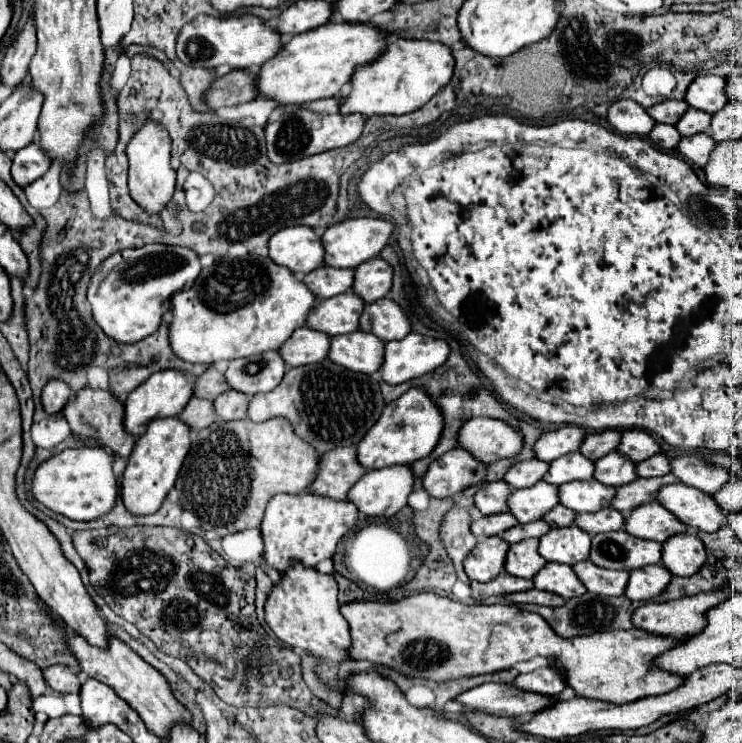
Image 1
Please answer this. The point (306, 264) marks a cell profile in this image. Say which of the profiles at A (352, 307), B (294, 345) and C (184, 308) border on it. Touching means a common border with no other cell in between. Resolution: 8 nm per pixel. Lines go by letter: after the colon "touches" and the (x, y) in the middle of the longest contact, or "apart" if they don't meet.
A: apart
B: apart
C: touches (284, 266)

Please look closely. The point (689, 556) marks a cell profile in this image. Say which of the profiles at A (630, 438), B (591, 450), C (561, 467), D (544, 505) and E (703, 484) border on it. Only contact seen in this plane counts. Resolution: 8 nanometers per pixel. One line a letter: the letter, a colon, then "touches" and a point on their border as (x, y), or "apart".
A: apart
B: apart
C: apart
D: apart
E: apart

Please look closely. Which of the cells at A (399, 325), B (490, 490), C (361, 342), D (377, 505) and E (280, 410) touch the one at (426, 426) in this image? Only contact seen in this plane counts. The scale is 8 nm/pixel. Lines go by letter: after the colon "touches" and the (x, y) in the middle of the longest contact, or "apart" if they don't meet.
A: apart
B: apart
C: apart
D: touches (388, 467)
E: touches (371, 426)

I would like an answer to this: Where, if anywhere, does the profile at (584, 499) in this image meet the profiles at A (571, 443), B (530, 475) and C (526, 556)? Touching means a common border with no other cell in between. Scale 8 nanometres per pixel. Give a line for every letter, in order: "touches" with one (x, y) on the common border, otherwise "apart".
A: apart
B: apart
C: apart

